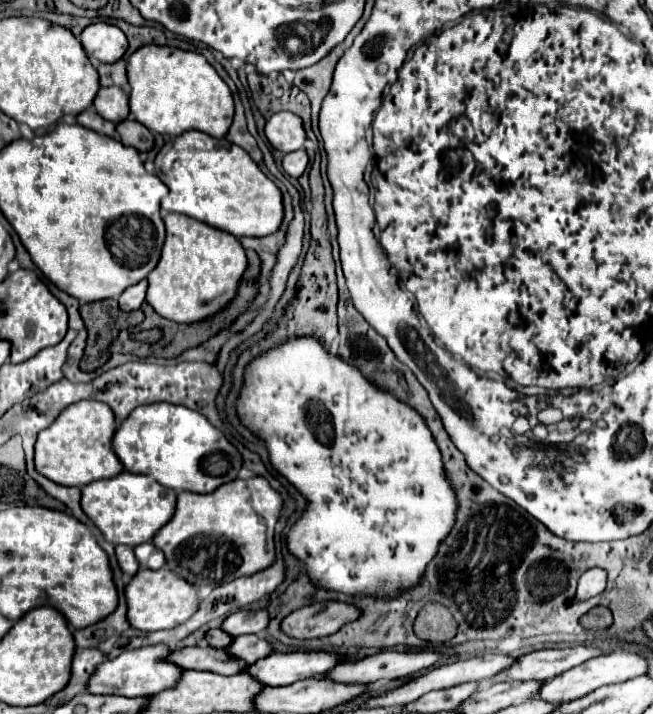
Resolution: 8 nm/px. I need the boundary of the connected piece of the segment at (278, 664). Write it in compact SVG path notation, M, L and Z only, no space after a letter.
M286 653L264 657L244 671L266 687L282 687L300 679L322 677L340 661L344 661L344 657L332 653Z

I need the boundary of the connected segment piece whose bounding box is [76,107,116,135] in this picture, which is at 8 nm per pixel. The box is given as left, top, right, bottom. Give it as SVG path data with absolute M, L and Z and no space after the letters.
M88 107L86 111L78 113L78 115L76 115L76 121L78 121L78 125L88 127L88 129L92 129L92 131L96 131L96 133L116 135L116 125L110 123L110 121L106 121L106 119L102 119L102 117L96 113L94 107Z

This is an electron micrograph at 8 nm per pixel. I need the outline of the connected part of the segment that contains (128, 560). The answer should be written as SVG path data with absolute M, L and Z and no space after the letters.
M126 545L116 547L116 559L118 559L118 567L122 569L122 573L134 575L138 571L138 561L134 557L134 551L128 549Z

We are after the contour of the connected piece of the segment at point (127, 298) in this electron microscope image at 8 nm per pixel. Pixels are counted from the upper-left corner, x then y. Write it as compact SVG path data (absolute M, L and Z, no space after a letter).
M142 279L136 285L130 285L122 295L120 295L120 309L122 311L134 311L140 309L140 305L144 303L146 297L146 279Z

